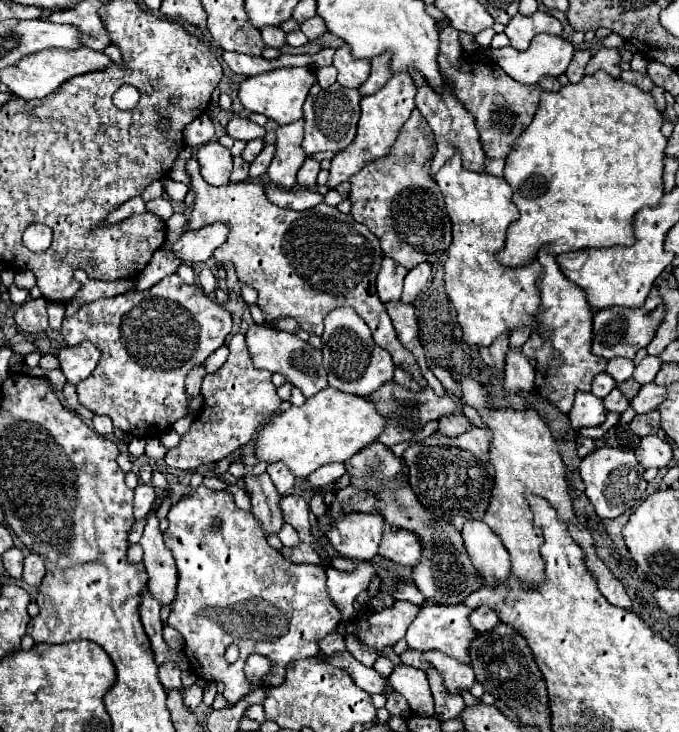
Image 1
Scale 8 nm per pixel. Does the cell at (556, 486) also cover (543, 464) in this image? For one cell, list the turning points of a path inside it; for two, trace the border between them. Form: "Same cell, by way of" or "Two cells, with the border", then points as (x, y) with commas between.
Same cell, by way of (548, 477)

